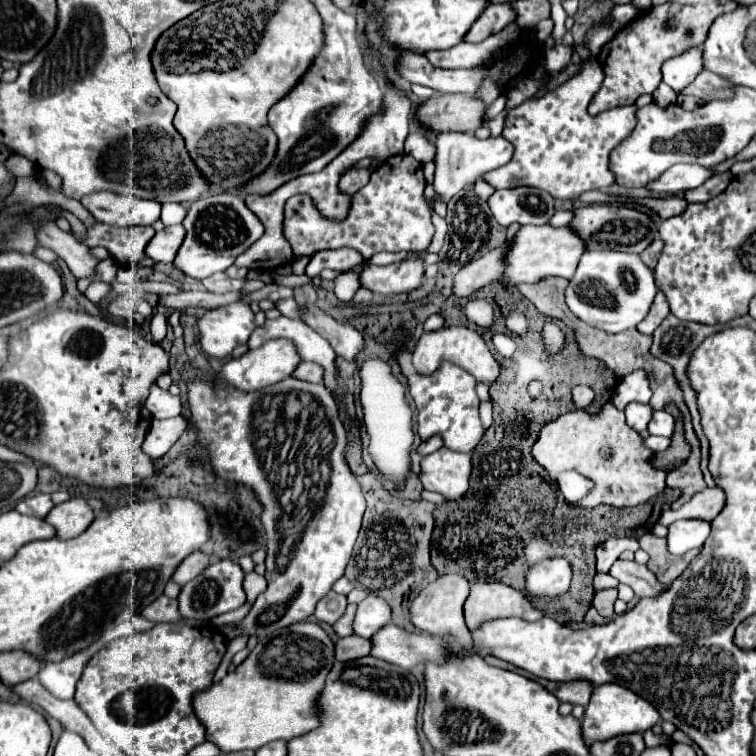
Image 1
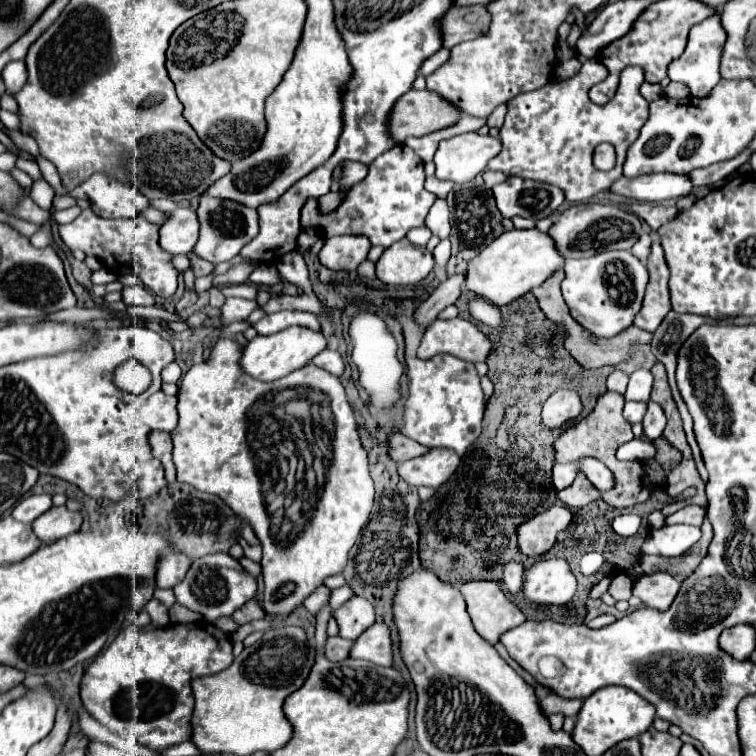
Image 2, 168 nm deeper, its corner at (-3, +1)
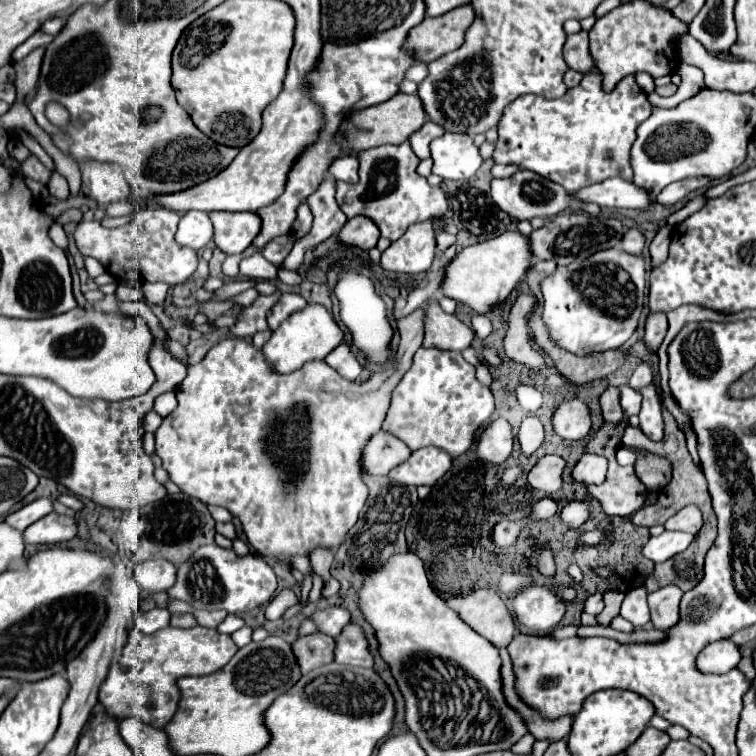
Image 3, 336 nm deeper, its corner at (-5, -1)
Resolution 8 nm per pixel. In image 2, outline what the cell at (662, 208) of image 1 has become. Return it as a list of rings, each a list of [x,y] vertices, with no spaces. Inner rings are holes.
[[[633,203],[631,209],[652,230],[659,230],[659,226],[671,222],[671,218],[675,218],[677,212],[679,212],[675,206],[653,206],[643,203]]]

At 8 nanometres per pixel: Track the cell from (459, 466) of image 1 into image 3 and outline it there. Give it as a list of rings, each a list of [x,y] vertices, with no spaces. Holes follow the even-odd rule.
[[[421,448],[415,450],[409,460],[399,464],[389,472],[389,478],[403,486],[435,486],[449,470],[453,458],[441,448]]]

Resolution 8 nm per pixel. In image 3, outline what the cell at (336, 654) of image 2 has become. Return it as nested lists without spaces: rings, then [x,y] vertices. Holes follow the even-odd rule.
[[[315,632],[311,636],[299,636],[293,644],[293,652],[301,666],[301,672],[307,674],[313,668],[333,662],[335,640],[321,632]]]

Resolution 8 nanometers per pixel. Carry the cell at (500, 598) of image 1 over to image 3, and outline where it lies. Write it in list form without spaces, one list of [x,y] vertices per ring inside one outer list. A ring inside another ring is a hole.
[[[479,588],[467,596],[455,596],[447,602],[477,634],[487,638],[497,648],[511,642],[515,634],[515,622],[511,612],[491,588]]]

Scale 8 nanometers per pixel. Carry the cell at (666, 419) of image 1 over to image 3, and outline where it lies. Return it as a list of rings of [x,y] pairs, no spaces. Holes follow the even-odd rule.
[[[649,384],[641,390],[643,394],[643,408],[639,412],[641,420],[641,430],[651,438],[651,440],[661,440],[663,438],[663,416],[661,416],[661,402],[655,392],[655,388]]]

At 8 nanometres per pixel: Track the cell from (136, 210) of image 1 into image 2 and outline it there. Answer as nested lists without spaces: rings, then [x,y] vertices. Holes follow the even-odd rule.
[[[103,172],[93,174],[81,186],[71,190],[69,196],[89,200],[93,212],[103,218],[133,218],[139,210],[149,206],[149,200],[143,198],[137,188],[113,180]]]

